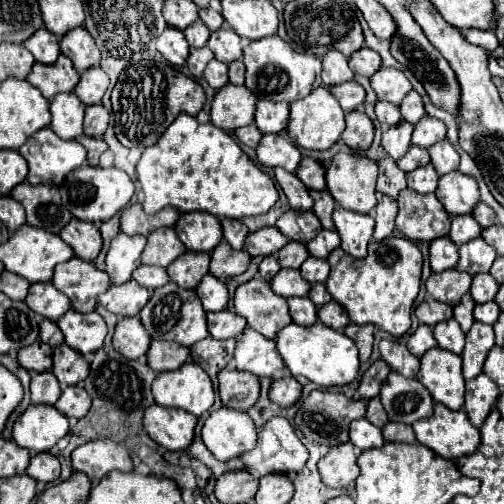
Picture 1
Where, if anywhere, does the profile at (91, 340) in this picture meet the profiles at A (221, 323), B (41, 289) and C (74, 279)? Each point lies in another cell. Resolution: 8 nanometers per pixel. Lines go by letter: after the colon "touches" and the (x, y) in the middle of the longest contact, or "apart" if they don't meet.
A: apart
B: touches (63, 313)
C: touches (81, 312)

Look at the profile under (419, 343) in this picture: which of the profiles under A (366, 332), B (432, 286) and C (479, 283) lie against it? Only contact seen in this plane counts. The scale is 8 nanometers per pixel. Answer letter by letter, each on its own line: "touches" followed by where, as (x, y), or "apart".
A: apart
B: apart
C: apart

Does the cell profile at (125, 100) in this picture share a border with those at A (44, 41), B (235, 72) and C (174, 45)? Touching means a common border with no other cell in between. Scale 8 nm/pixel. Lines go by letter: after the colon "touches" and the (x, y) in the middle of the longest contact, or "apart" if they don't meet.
A: apart
B: apart
C: touches (169, 63)

